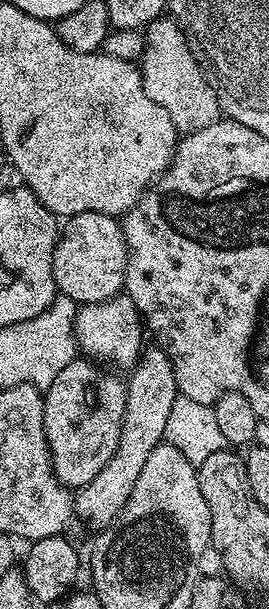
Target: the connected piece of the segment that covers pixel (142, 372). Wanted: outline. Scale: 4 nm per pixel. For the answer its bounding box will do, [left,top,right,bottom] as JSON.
[73,347,181,531]

